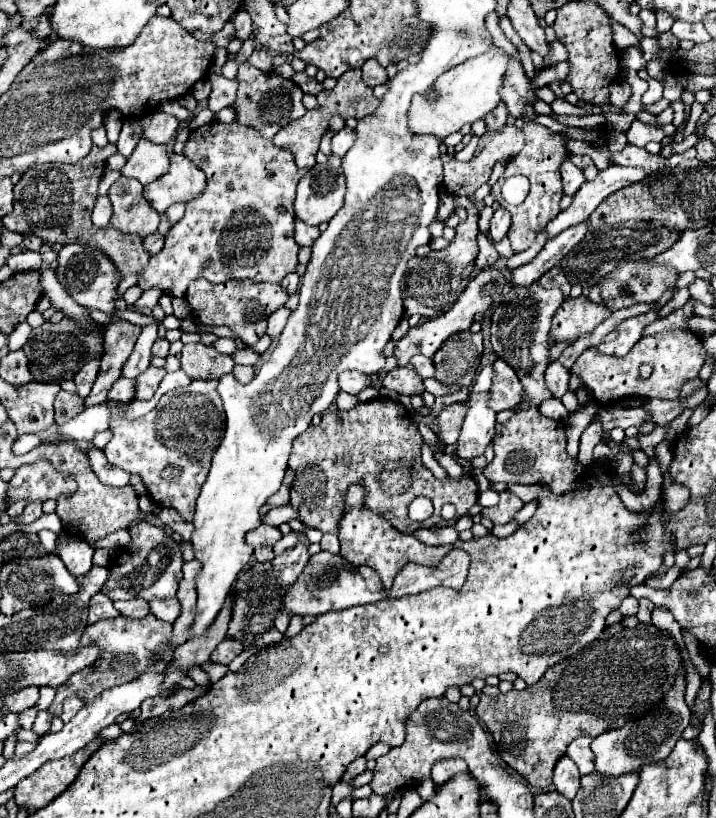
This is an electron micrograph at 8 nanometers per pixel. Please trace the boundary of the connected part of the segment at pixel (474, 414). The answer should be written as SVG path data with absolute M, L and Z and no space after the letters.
M488 392L468 396L468 414L462 424L456 452L460 458L482 456L496 432L496 412L488 408Z

